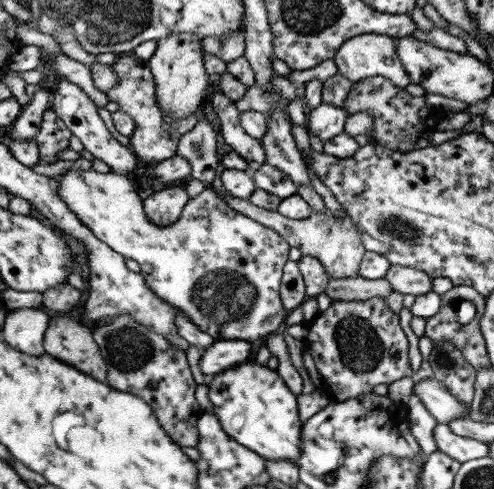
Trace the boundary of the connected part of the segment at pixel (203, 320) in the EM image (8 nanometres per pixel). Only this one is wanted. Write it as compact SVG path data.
M69 169L57 176L64 203L107 247L139 265L144 284L156 298L180 310L201 332L213 340L264 340L281 326L287 315L278 296L282 267L288 260L289 246L273 230L234 211L213 189L203 189L188 199L171 226L155 226L143 212L143 191L134 188L126 175Z

